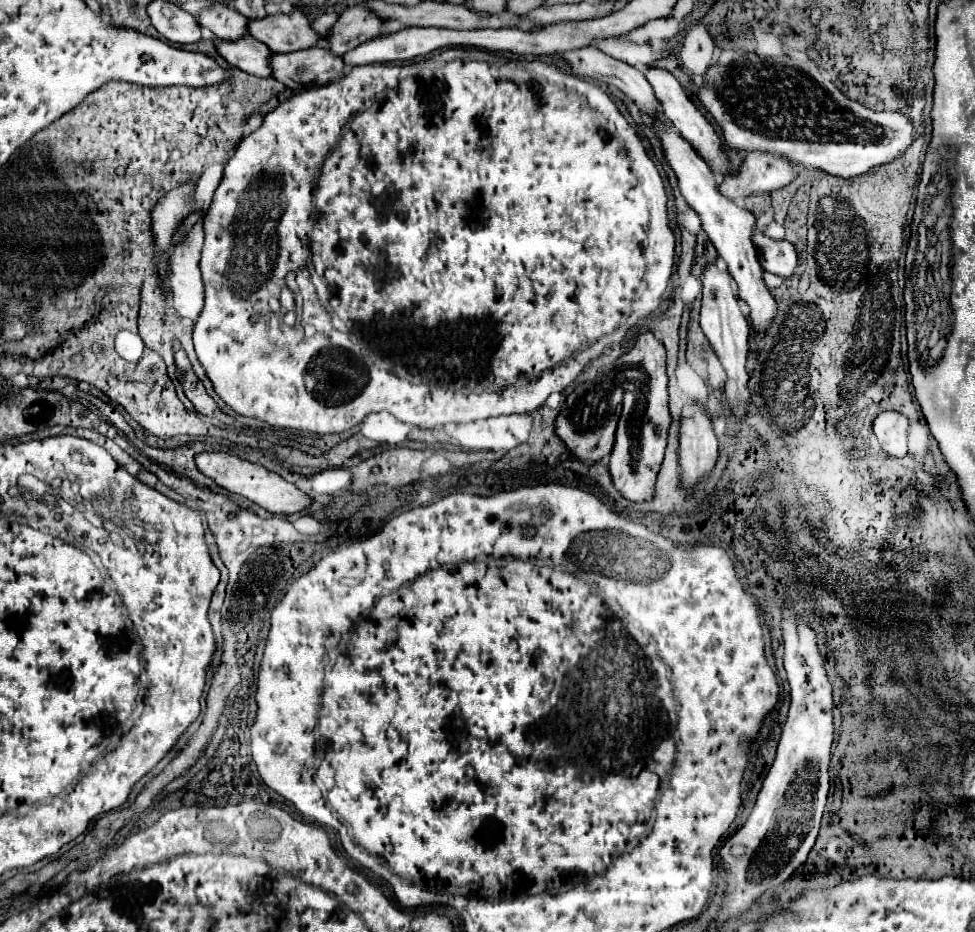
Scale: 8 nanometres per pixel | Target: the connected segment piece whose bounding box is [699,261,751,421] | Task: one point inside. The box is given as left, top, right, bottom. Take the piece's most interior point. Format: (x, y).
(724, 325)

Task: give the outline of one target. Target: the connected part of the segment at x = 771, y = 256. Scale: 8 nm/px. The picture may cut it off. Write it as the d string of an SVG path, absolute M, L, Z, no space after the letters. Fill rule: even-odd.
M755 233L755 245L759 245L759 261L763 261L763 269L781 277L793 277L797 269L797 251L789 241L777 241L763 233Z

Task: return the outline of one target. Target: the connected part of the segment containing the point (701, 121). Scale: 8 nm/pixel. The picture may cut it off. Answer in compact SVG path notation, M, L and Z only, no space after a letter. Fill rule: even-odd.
M643 67L641 73L645 75L647 81L651 81L653 93L657 97L657 101L661 103L661 109L665 113L665 117L673 123L673 127L681 133L683 139L687 139L701 157L705 157L705 161L709 163L709 167L713 171L717 171L719 175L729 175L729 159L727 159L727 151L721 145L721 139L717 137L715 129L711 127L711 123L703 117L703 113L693 105L693 101L685 95L681 83L667 71L667 69L659 69L659 67Z

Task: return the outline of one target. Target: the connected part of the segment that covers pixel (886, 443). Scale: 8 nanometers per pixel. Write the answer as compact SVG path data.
M881 411L873 421L873 431L885 453L893 457L907 455L907 425L909 419L901 411Z

